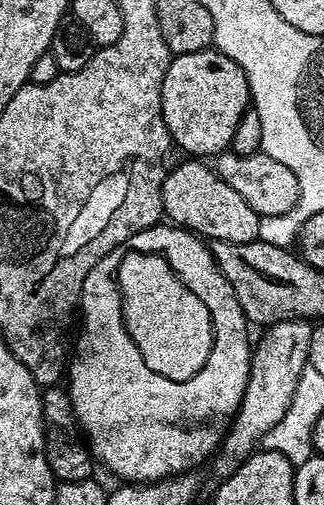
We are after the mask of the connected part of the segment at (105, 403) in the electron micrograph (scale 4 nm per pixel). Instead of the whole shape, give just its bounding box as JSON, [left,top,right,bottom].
[66,254,252,484]

